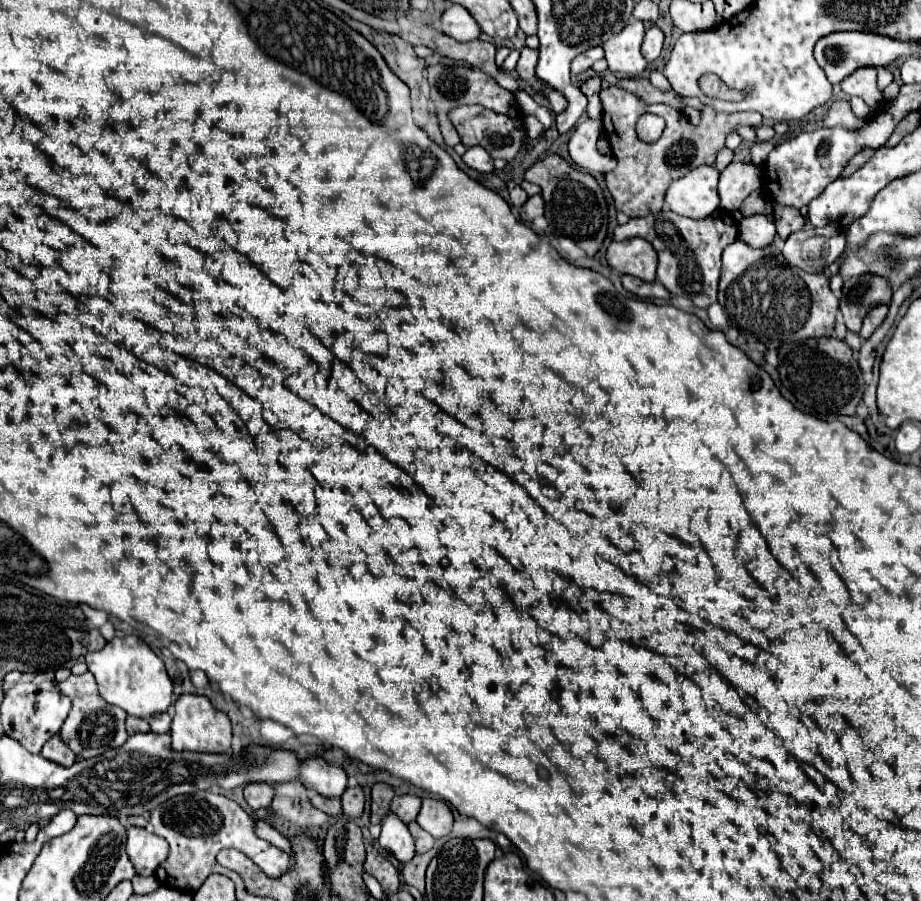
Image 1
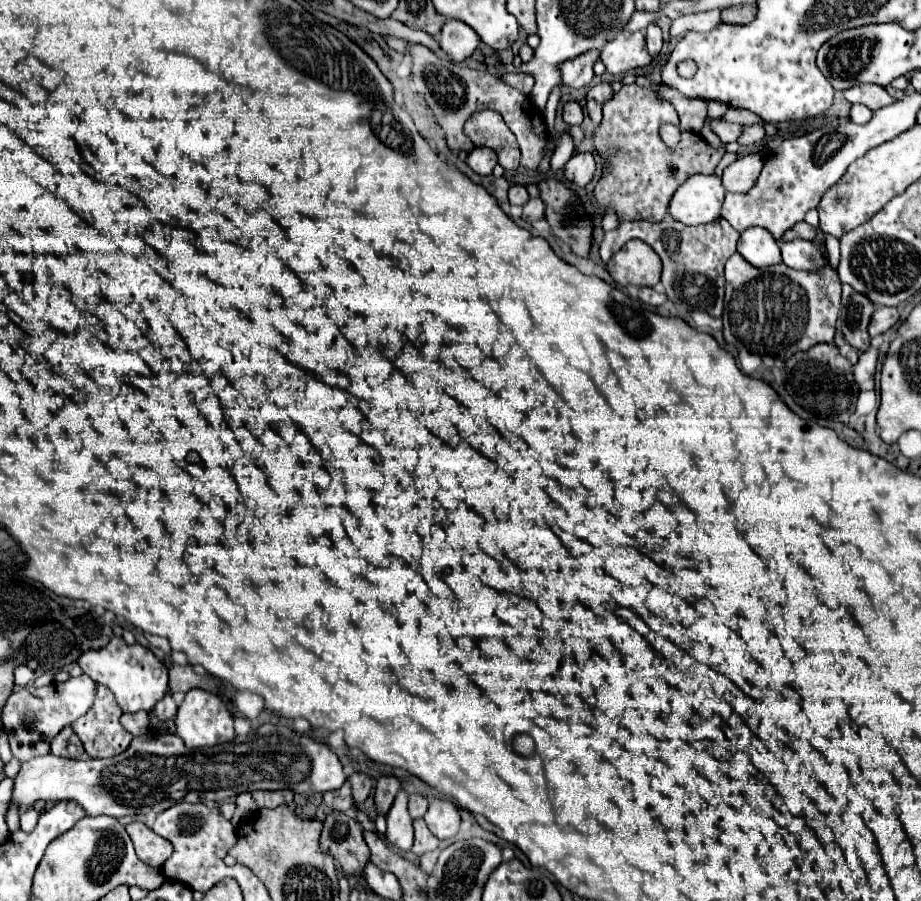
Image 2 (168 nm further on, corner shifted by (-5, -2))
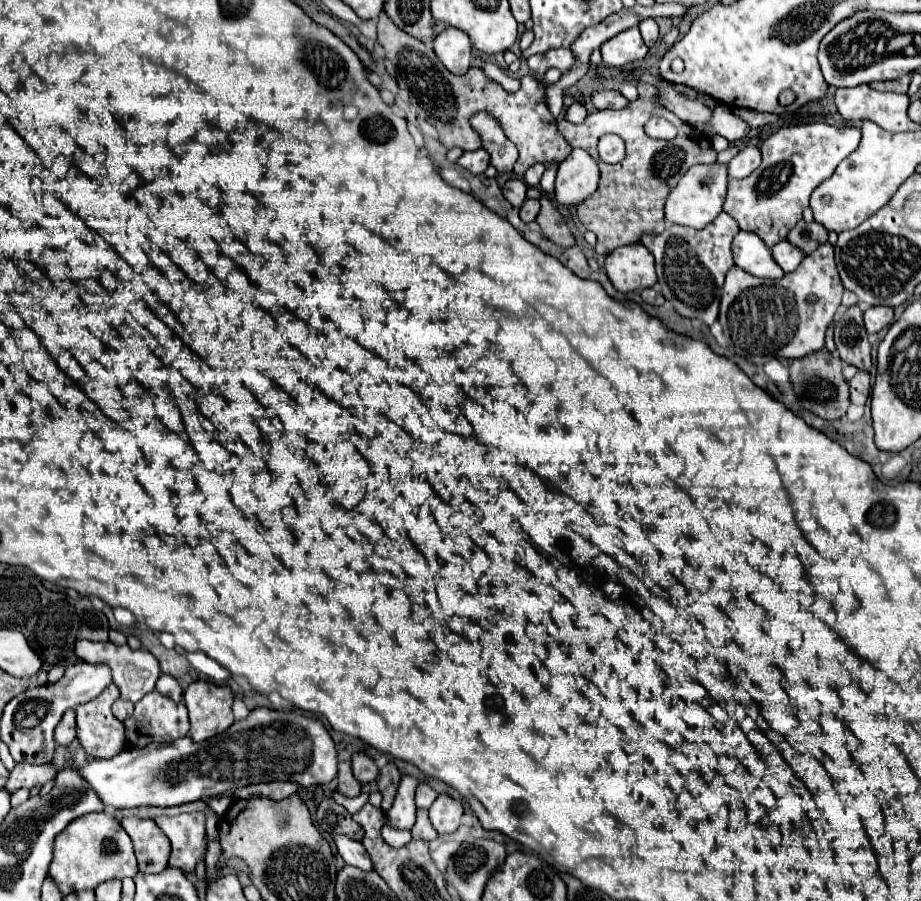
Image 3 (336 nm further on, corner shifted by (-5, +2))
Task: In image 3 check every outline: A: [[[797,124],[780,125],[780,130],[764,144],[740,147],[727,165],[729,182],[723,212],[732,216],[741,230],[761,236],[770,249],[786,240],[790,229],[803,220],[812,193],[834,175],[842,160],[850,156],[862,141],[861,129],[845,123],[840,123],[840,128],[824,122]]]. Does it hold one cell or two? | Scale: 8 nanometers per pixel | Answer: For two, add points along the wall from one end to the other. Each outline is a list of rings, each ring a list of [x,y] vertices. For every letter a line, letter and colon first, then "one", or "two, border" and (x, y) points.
A: two, border (758, 144), (761, 153), (759, 164), (746, 177), (729, 179)

